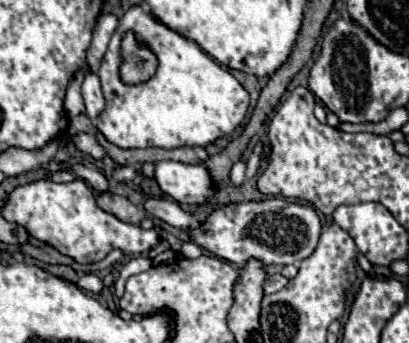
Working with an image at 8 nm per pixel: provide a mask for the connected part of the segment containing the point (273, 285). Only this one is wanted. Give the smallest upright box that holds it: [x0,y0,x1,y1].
[265,274,289,294]

